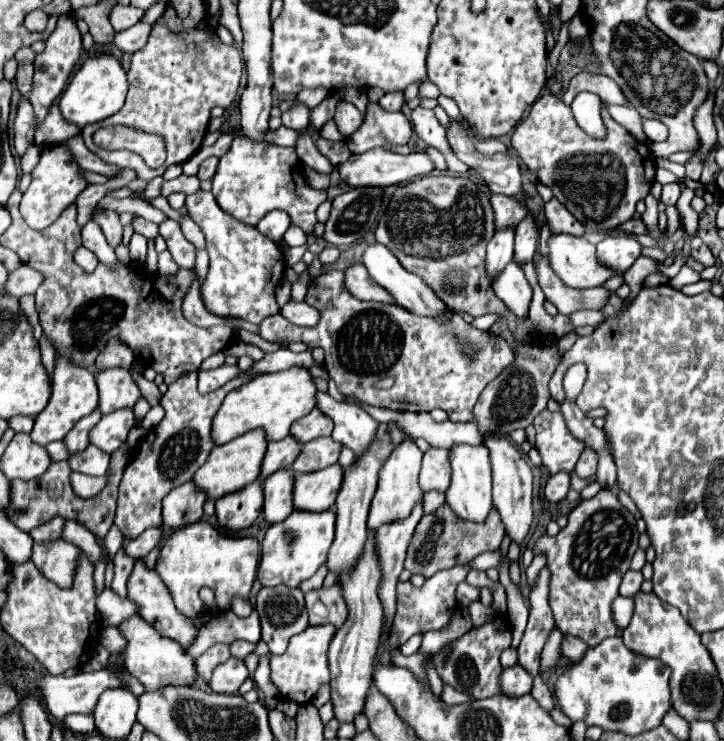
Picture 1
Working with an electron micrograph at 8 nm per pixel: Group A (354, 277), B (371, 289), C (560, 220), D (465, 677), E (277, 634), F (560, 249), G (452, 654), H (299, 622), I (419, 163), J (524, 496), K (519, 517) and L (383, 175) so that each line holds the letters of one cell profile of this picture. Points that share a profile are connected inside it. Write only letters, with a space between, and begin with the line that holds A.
A B
C
D G
E H
F
I L
J K

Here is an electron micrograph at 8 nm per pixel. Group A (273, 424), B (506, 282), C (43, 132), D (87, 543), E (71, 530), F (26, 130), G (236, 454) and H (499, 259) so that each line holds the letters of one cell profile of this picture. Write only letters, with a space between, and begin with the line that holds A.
A
B
C
D E
F
G
H

